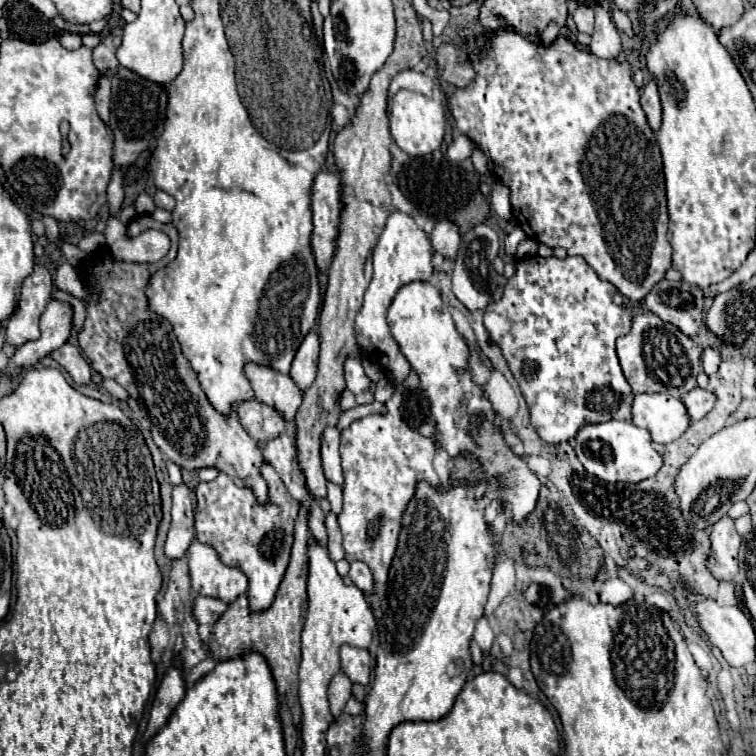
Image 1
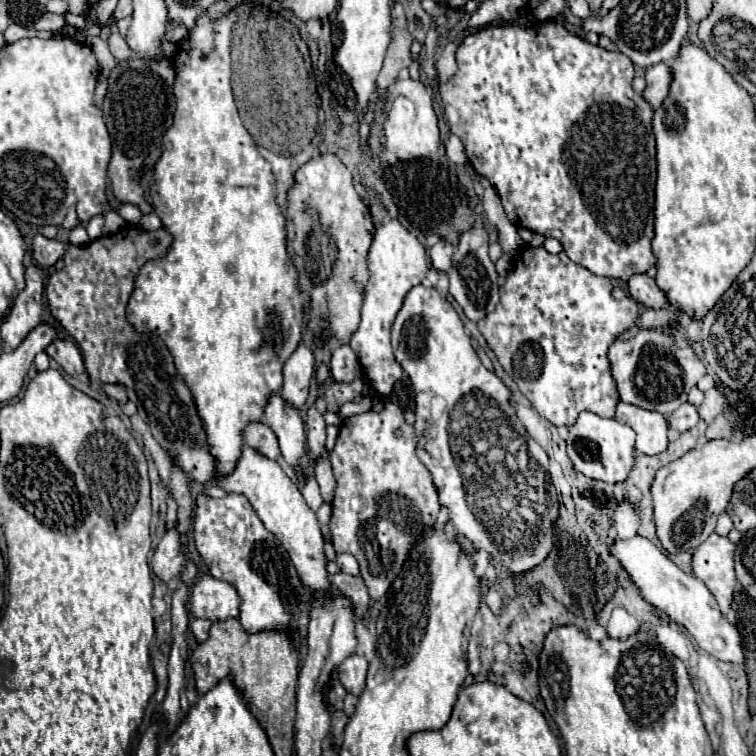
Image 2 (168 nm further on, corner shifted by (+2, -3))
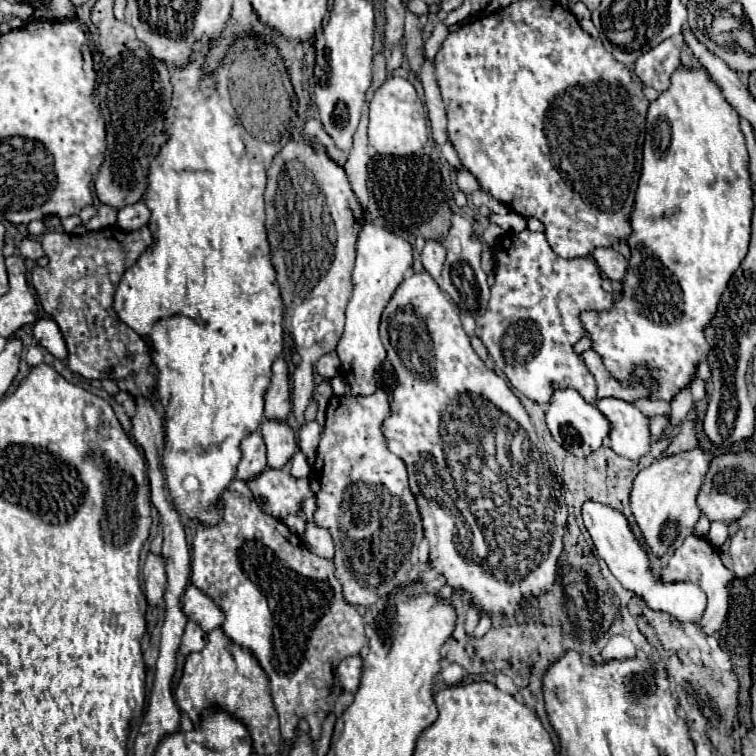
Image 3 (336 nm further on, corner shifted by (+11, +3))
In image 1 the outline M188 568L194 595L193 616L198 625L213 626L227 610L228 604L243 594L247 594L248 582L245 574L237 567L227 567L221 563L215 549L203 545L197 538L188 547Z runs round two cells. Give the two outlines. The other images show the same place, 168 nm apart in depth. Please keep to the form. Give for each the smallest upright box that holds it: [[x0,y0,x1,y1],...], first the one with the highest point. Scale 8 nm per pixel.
[[187,538,247,604],[193,595,228,626]]

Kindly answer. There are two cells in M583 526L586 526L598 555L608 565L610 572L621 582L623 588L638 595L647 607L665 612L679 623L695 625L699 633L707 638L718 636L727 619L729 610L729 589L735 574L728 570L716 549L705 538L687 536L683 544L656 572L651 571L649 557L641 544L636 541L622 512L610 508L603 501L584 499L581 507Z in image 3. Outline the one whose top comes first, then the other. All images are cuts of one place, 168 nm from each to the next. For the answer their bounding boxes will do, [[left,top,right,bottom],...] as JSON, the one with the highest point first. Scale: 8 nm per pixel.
[[581,499,707,633],[657,533,735,639]]

